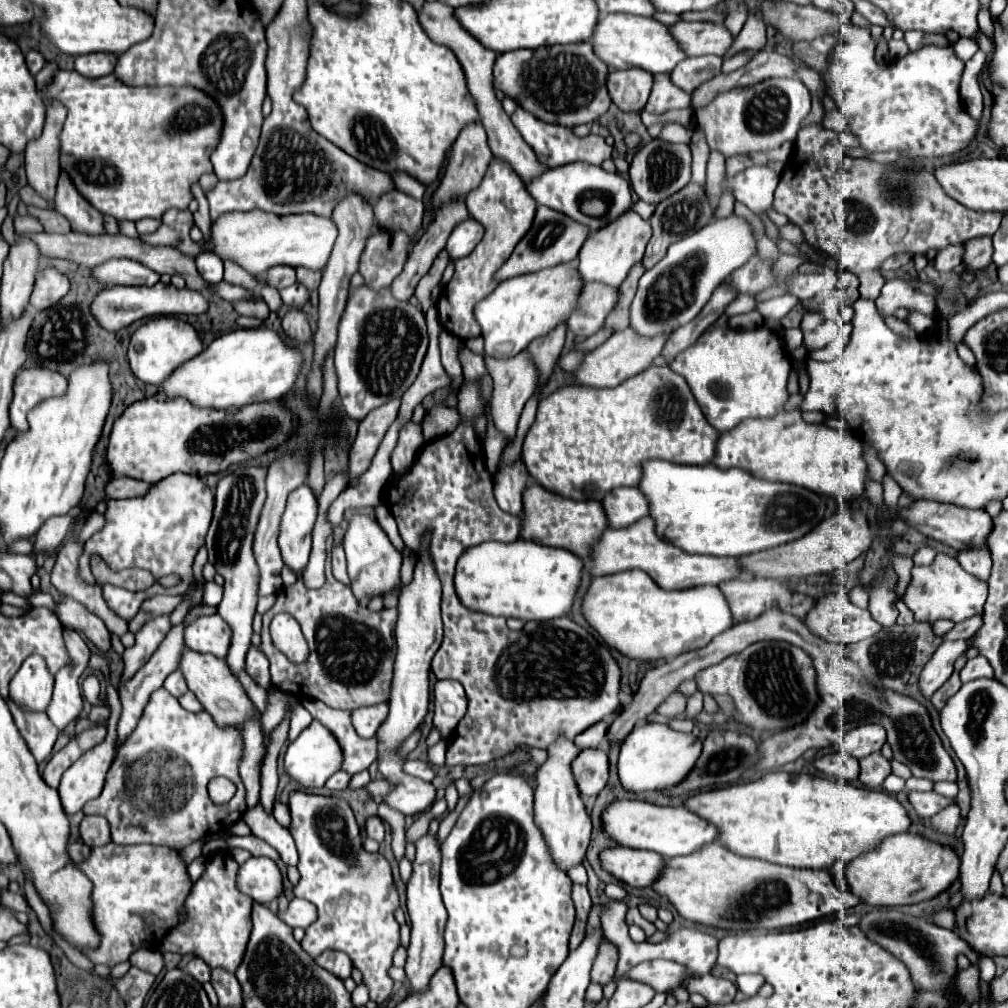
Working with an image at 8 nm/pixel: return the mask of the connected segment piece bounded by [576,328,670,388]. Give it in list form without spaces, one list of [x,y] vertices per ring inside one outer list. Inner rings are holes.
[[[624,328],[620,332],[616,332],[612,338],[608,338],[602,346],[598,346],[596,350],[592,350],[584,364],[576,370],[576,384],[588,384],[588,386],[618,386],[624,378],[630,378],[642,370],[646,370],[656,356],[660,356],[666,340],[670,334],[658,334],[652,338],[644,338],[640,336],[636,330],[632,328]]]

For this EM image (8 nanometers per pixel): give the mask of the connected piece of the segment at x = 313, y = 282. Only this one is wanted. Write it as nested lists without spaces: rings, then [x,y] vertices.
[[[304,267],[296,268],[297,281],[306,286],[308,290],[316,290],[322,280],[322,272],[314,272]]]

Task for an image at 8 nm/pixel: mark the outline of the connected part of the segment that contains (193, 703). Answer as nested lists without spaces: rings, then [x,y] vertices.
[[[192,692],[182,694],[182,696],[180,696],[180,704],[182,704],[186,710],[190,710],[190,712],[198,712],[198,710],[202,710],[202,704],[196,700],[196,696],[194,696]]]

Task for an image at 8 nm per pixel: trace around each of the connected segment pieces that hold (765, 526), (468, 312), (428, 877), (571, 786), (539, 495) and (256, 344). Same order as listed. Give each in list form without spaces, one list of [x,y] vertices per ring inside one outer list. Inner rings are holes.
[[[646,460],[642,462],[642,478],[638,482],[638,490],[642,490],[642,494],[648,500],[650,516],[656,524],[658,538],[672,542],[676,548],[690,554],[738,558],[742,554],[768,550],[770,546],[780,546],[796,538],[802,538],[804,534],[814,530],[814,526],[818,526],[818,522],[822,522],[822,518],[826,516],[824,500],[812,490],[784,482],[760,480],[738,468],[720,470],[714,464],[678,466],[662,460]]]
[[[504,160],[490,162],[486,176],[482,178],[482,184],[466,196],[466,206],[470,216],[484,224],[486,234],[472,254],[456,262],[454,276],[444,286],[442,296],[438,298],[438,320],[442,328],[462,340],[480,336],[480,324],[474,318],[474,306],[490,294],[490,284],[492,290],[498,286],[494,274],[508,260],[508,256],[512,254],[514,246],[522,240],[522,236],[530,230],[536,214],[534,198],[530,198],[524,182],[518,178],[518,174],[514,174],[510,164]]]
[[[422,836],[416,842],[416,860],[414,860],[414,872],[408,882],[408,916],[412,926],[412,938],[408,946],[408,960],[406,960],[406,978],[410,984],[410,994],[424,992],[430,984],[430,978],[434,972],[442,966],[442,930],[446,926],[446,908],[438,890],[438,874],[440,874],[440,846],[436,836]]]
[[[562,738],[560,742],[554,742],[548,748],[548,756],[550,756],[548,762],[540,766],[536,776],[538,786],[536,786],[536,802],[534,802],[534,820],[546,840],[554,864],[562,872],[568,872],[576,864],[582,864],[590,842],[590,832],[592,832],[590,816],[580,800],[580,792],[574,782],[574,776],[570,774],[570,762],[578,756],[578,752],[580,750],[570,740]]]
[[[532,484],[522,492],[522,504],[524,504],[522,530],[520,530],[522,540],[532,540],[536,544],[554,546],[554,548],[566,548],[568,552],[580,558],[590,556],[592,544],[608,526],[600,502],[594,502],[594,500],[576,502],[576,500],[552,494],[540,484]]]
[[[238,328],[216,338],[196,358],[184,362],[162,384],[164,398],[186,398],[198,408],[242,408],[254,402],[278,400],[296,382],[302,356],[288,348],[282,338],[268,328]]]

